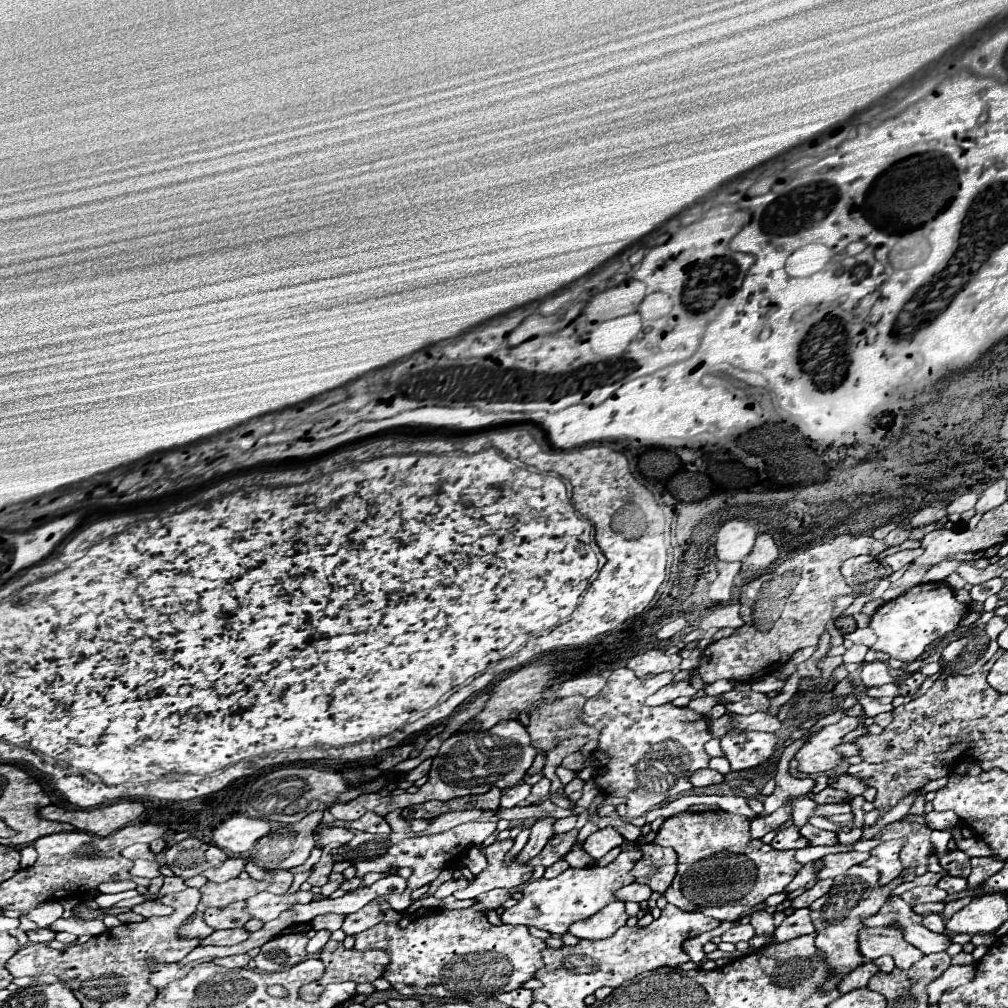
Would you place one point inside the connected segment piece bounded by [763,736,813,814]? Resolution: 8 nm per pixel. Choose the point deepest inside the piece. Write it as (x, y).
(787, 786)

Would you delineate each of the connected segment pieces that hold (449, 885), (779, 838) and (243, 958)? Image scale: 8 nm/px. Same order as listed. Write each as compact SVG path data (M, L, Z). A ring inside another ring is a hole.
M451 878L451 880L447 880L447 882L443 882L441 886L439 886L439 890L433 894L435 898L447 898L447 896L451 896L455 890L459 890L459 880L455 880L455 878Z
M789 826L789 828L783 828L781 832L777 832L777 836L773 838L771 844L781 850L783 848L797 850L797 848L807 848L807 838L803 838L795 826Z
M239 954L239 956L227 956L227 958L217 958L215 964L225 966L225 968L243 968L251 960L249 954Z

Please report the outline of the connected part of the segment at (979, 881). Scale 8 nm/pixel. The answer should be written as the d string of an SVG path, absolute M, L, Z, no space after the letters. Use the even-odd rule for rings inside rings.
M971 858L971 866L973 870L967 878L971 890L977 890L979 886L983 886L983 882L991 878L991 874L997 874L1001 870L1001 862L993 858Z

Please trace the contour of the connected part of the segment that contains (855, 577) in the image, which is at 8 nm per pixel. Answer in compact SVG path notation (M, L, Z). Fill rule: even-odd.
M855 556L841 566L841 574L851 588L873 588L889 574L889 568L877 556Z

